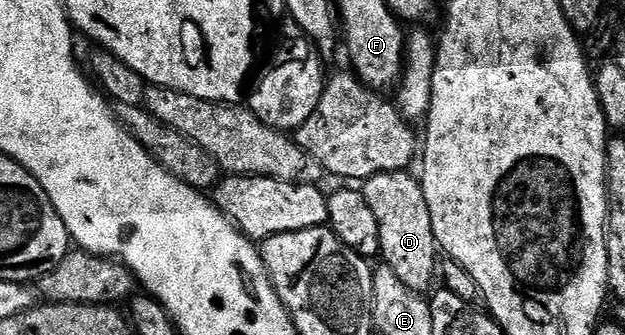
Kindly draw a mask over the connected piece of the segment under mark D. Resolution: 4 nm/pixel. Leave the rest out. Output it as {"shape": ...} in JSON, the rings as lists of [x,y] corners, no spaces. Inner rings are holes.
{"shape":[[[398,170],[375,174],[362,183],[361,193],[373,208],[373,216],[377,216],[377,224],[381,228],[382,261],[396,273],[397,279],[407,289],[426,292],[437,282],[437,243],[433,236],[433,220],[429,220],[429,204],[425,204],[423,183],[411,172]]]}

